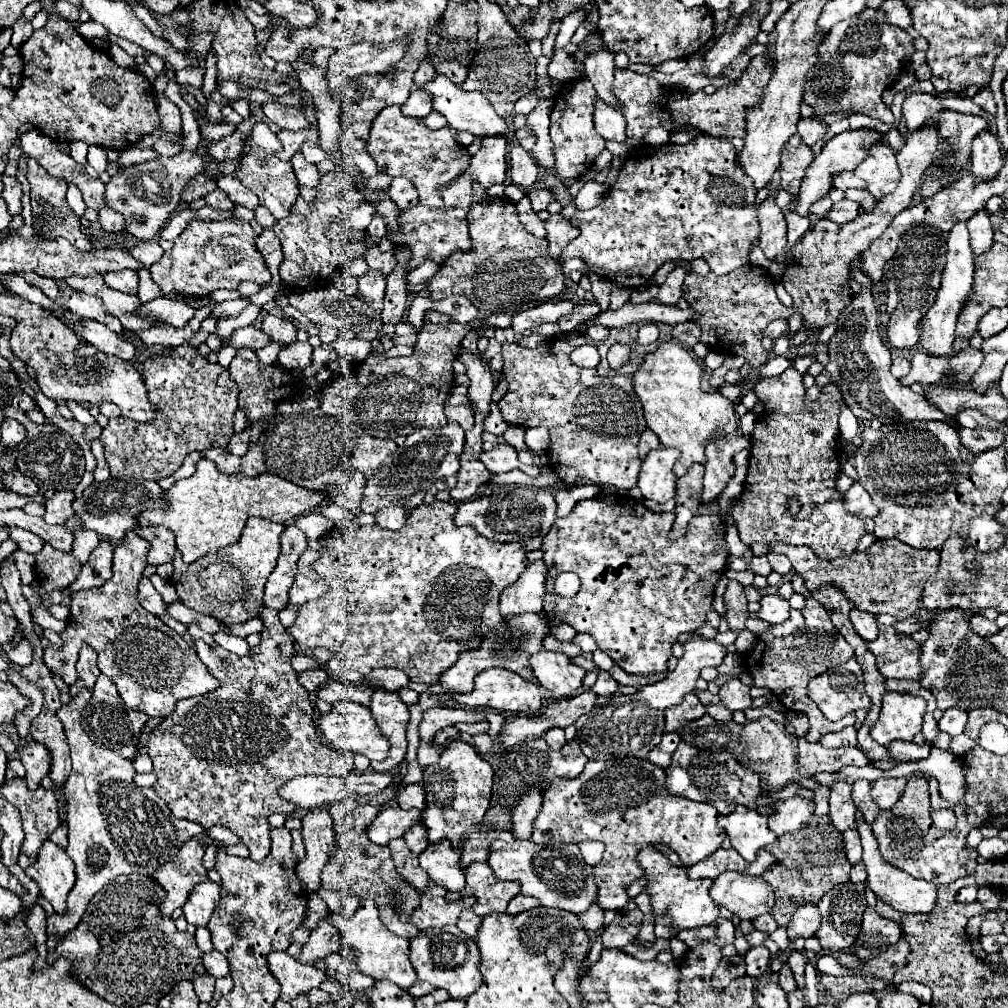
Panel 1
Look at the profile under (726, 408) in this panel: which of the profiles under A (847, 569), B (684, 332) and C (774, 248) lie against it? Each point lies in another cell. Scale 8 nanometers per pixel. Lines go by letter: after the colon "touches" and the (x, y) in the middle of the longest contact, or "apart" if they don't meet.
A: apart
B: touches (681, 344)
C: apart

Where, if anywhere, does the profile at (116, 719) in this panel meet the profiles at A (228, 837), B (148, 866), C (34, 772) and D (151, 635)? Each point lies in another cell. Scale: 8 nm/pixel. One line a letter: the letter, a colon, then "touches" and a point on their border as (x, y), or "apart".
A: apart
B: touches (92, 737)
C: apart
D: touches (121, 697)

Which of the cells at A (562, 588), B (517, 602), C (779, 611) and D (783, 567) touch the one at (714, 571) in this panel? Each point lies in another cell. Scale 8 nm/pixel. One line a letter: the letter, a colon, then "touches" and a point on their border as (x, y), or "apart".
A: touches (563, 595)
B: touches (544, 582)
C: apart
D: apart

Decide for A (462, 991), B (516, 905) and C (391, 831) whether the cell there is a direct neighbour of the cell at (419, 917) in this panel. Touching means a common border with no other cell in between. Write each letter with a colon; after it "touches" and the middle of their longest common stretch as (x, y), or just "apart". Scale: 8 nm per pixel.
A: touches (434, 927)
B: apart
C: apart

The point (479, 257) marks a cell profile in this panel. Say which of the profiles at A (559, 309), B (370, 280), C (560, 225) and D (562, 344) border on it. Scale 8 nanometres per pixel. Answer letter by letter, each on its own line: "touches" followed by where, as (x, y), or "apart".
A: touches (530, 307)
B: apart
C: touches (548, 256)
D: apart

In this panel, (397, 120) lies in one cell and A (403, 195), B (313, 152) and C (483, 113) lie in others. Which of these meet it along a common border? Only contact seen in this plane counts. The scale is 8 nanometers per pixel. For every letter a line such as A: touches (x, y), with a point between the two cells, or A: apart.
A: touches (412, 185)
B: apart
C: touches (452, 127)

